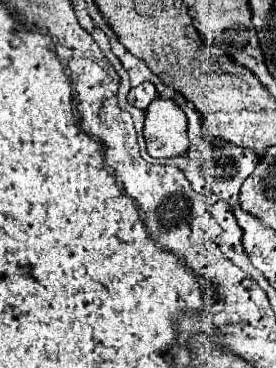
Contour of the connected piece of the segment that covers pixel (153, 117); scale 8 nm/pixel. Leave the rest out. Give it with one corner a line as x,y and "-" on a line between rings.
151,101
145,111
145,143
151,157
177,157
189,149
187,117
175,101

